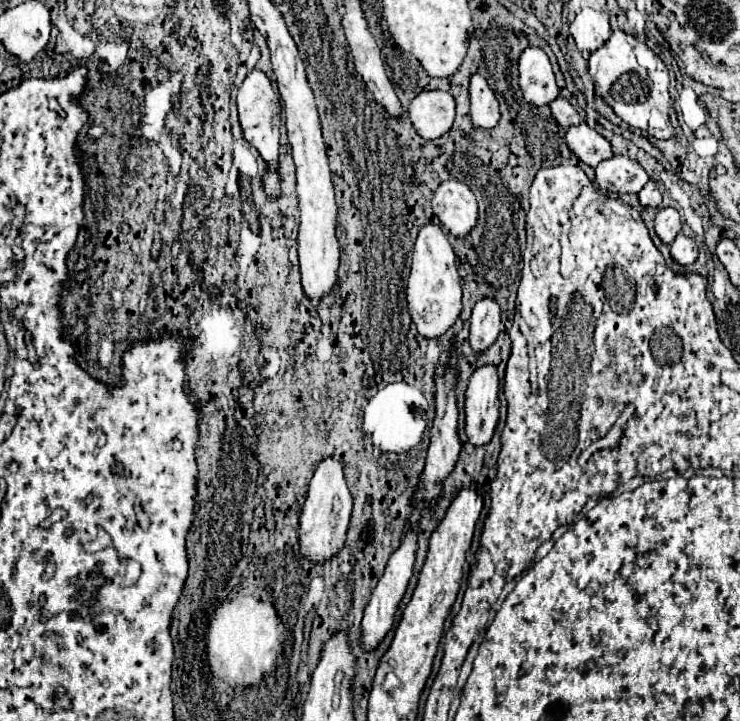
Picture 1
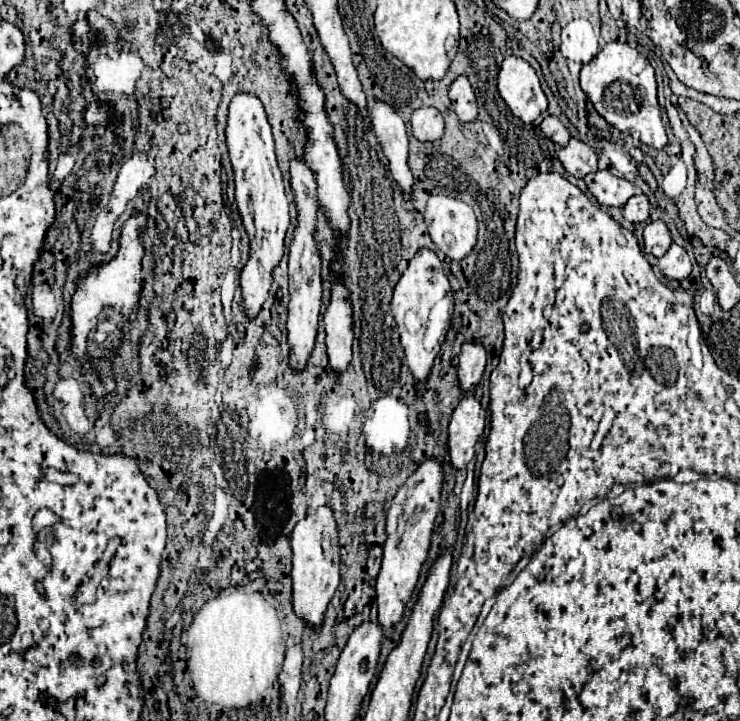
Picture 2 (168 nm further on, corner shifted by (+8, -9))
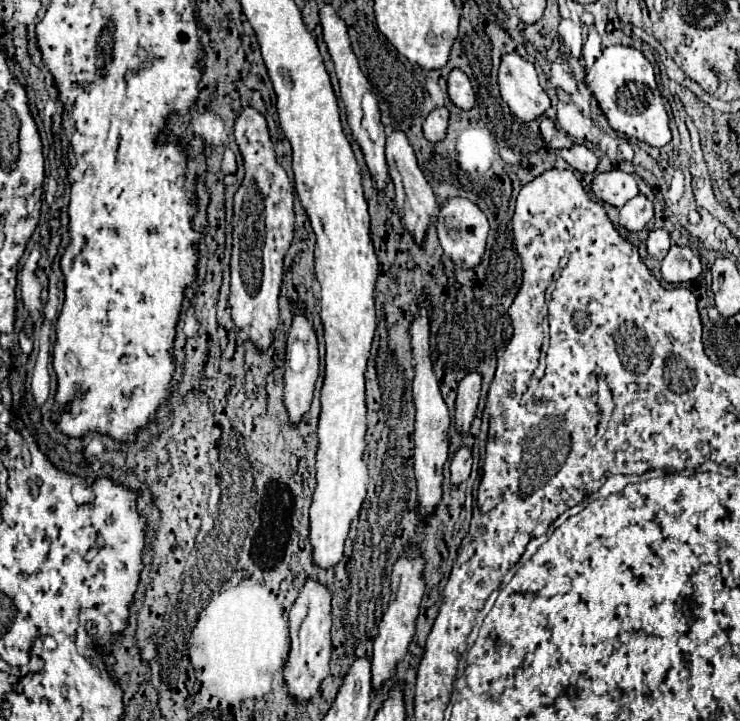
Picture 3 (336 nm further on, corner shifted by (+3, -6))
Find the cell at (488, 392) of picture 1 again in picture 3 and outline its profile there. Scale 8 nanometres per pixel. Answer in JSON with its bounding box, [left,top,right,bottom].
[451,448,471,486]

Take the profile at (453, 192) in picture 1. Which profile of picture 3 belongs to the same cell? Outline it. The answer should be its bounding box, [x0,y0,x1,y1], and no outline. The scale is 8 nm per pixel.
[437,198,489,268]

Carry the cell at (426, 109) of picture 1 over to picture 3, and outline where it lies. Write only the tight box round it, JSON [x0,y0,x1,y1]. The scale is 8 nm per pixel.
[423,108,449,142]

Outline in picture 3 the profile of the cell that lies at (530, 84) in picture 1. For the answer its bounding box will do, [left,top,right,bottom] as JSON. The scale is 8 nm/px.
[499,52,549,122]

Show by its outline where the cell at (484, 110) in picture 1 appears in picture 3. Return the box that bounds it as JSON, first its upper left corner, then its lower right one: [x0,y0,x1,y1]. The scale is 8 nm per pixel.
[449,70,475,110]

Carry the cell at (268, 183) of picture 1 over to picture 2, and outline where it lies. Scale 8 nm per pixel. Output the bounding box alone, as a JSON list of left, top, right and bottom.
[226,93,290,319]

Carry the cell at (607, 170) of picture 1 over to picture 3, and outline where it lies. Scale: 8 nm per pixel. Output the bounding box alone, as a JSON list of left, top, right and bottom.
[593,170,639,208]

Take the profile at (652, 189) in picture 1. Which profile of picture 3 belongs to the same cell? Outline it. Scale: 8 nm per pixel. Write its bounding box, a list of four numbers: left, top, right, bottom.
[621,194,653,232]

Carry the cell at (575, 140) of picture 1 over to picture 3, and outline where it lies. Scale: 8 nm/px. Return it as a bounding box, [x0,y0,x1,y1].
[561,144,597,174]

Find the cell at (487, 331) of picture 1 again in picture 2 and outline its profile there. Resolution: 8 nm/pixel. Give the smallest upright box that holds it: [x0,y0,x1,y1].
[458,341,486,393]

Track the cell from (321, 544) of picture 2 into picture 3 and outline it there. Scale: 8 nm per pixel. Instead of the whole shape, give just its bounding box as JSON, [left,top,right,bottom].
[285,578,331,702]

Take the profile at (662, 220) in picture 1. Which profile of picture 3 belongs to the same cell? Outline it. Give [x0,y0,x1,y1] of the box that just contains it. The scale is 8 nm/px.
[647,228,669,258]

